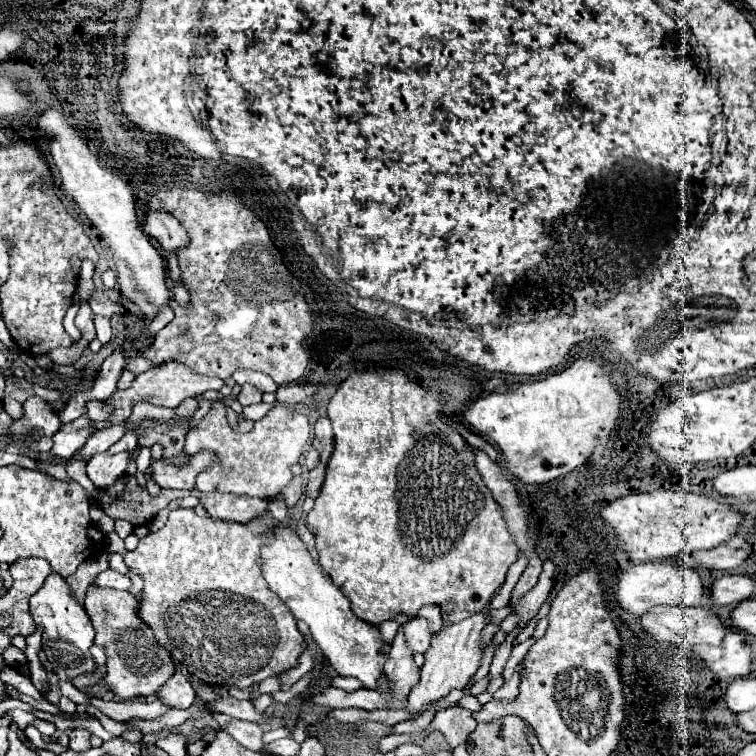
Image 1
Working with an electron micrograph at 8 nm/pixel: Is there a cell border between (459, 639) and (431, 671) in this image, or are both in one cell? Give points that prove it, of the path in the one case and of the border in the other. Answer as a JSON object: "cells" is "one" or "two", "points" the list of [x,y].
{"cells":"one","points":[[450,663]]}

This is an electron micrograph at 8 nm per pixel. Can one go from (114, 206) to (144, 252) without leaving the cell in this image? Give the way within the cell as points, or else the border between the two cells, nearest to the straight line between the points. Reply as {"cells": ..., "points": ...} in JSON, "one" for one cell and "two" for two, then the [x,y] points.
{"cells":"one","points":[[124,230]]}

